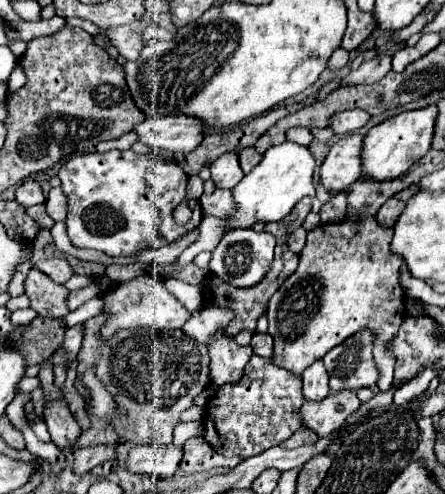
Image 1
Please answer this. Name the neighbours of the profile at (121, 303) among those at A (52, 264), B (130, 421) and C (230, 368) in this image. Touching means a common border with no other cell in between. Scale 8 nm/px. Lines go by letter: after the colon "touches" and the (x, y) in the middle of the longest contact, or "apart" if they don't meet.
A: apart
B: touches (126, 329)
C: touches (185, 322)

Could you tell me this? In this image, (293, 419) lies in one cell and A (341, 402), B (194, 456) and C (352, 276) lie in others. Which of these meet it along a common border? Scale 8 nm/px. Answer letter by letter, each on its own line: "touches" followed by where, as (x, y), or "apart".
A: touches (299, 413)
B: touches (218, 453)
C: touches (283, 368)

